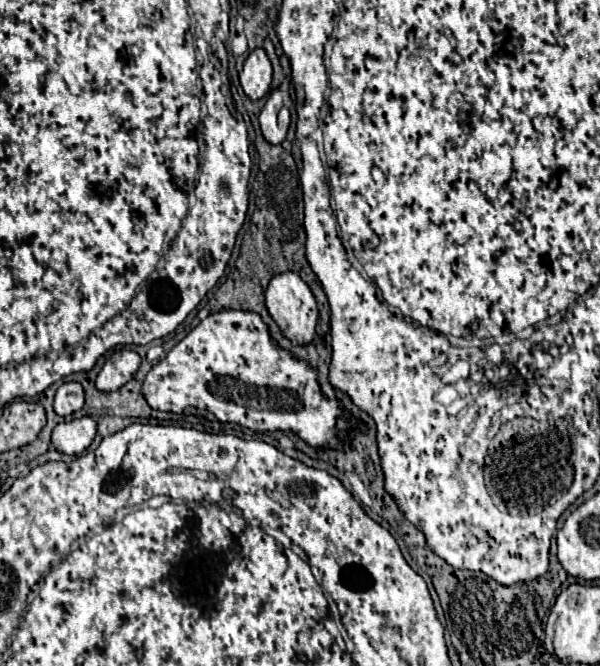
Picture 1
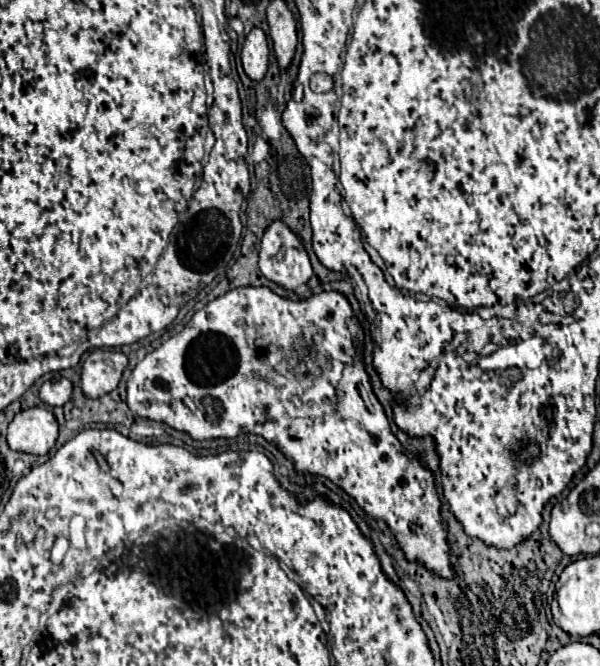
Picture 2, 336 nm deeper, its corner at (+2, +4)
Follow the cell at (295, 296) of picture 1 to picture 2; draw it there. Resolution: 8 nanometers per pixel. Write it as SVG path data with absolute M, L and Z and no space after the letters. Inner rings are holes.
M274 220L266 228L260 244L258 264L268 280L288 290L296 290L312 276L310 258L300 238L282 220Z

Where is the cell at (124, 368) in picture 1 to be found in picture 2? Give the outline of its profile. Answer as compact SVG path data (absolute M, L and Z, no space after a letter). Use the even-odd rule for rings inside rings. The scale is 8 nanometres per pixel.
M94 350L82 364L82 392L88 398L100 398L112 392L128 364L122 352Z

